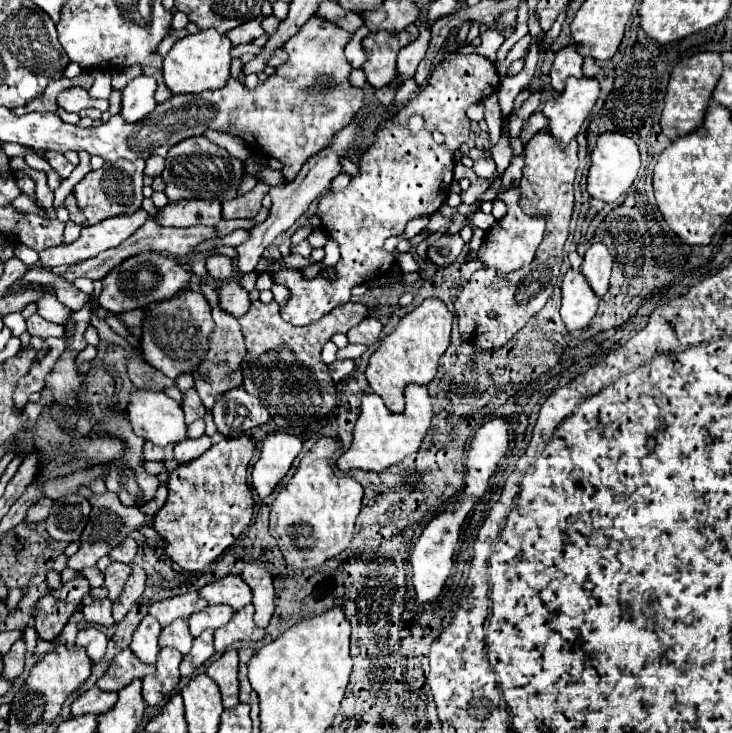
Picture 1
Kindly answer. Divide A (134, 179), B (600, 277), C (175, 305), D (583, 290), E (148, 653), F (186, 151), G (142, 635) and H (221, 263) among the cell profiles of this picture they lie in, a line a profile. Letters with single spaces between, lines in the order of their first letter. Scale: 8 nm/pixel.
A
B
C
D
E G
F
H

